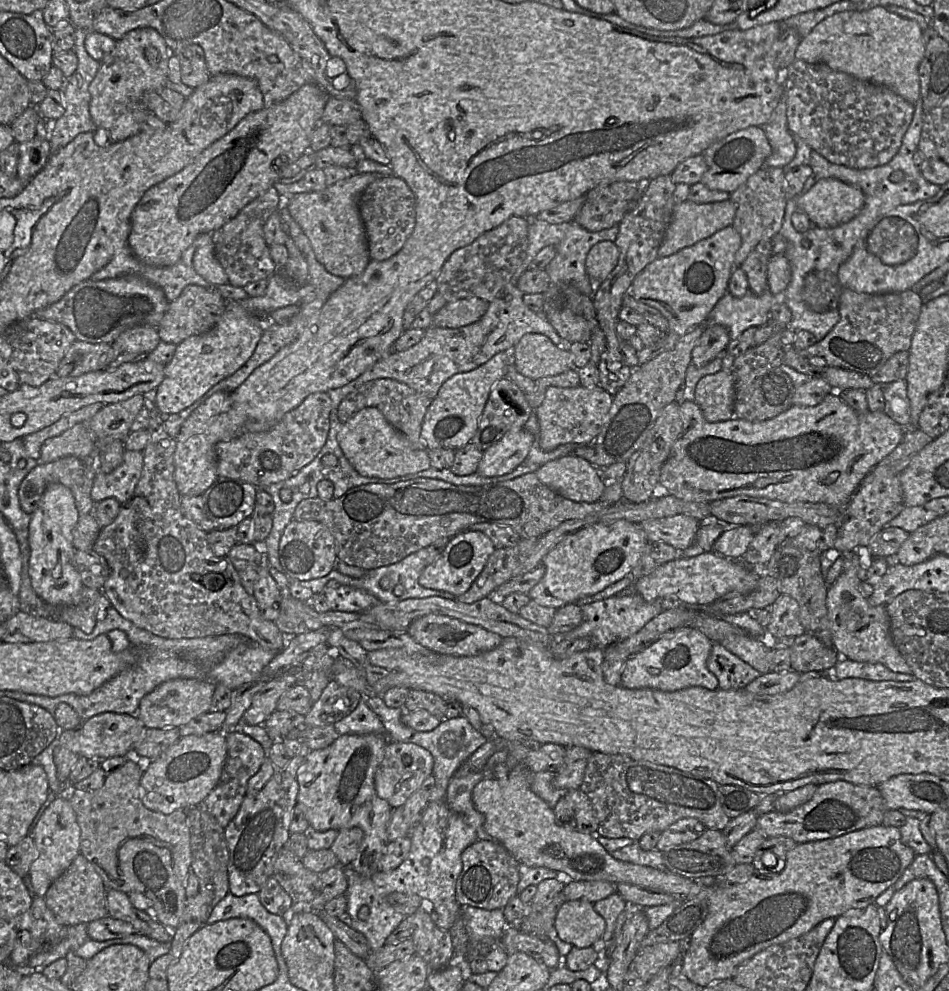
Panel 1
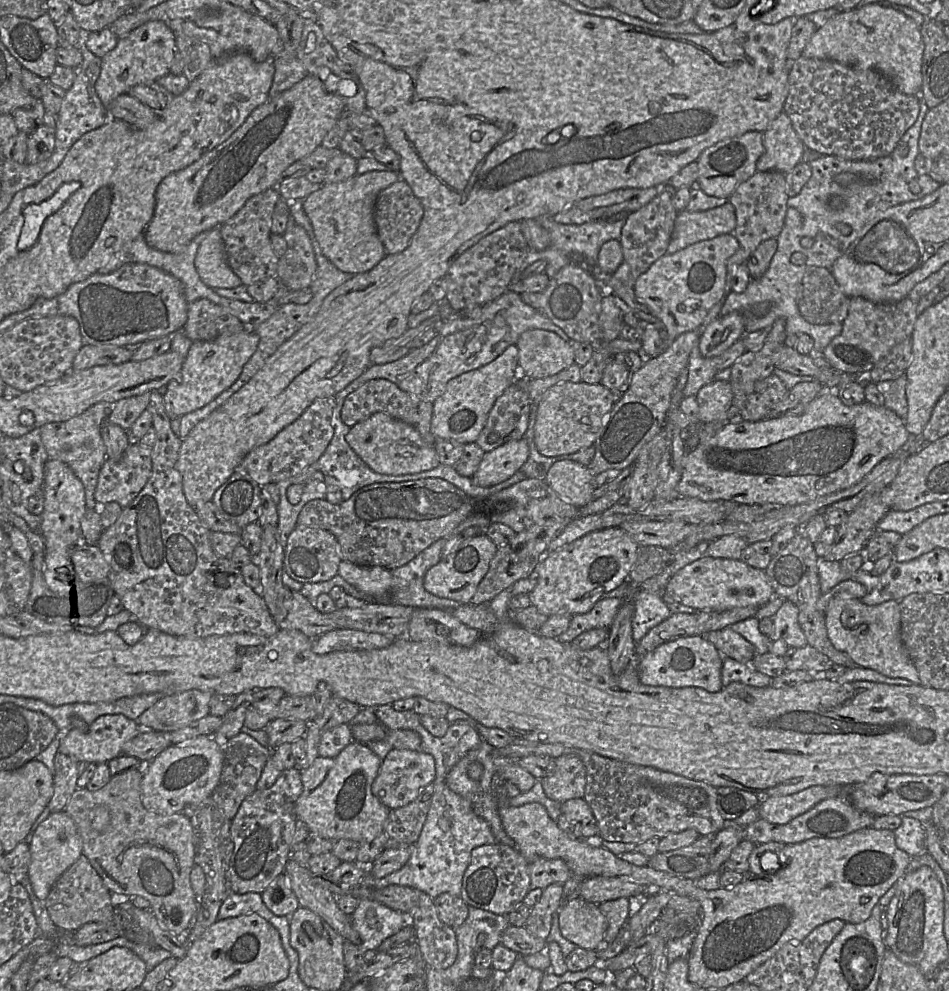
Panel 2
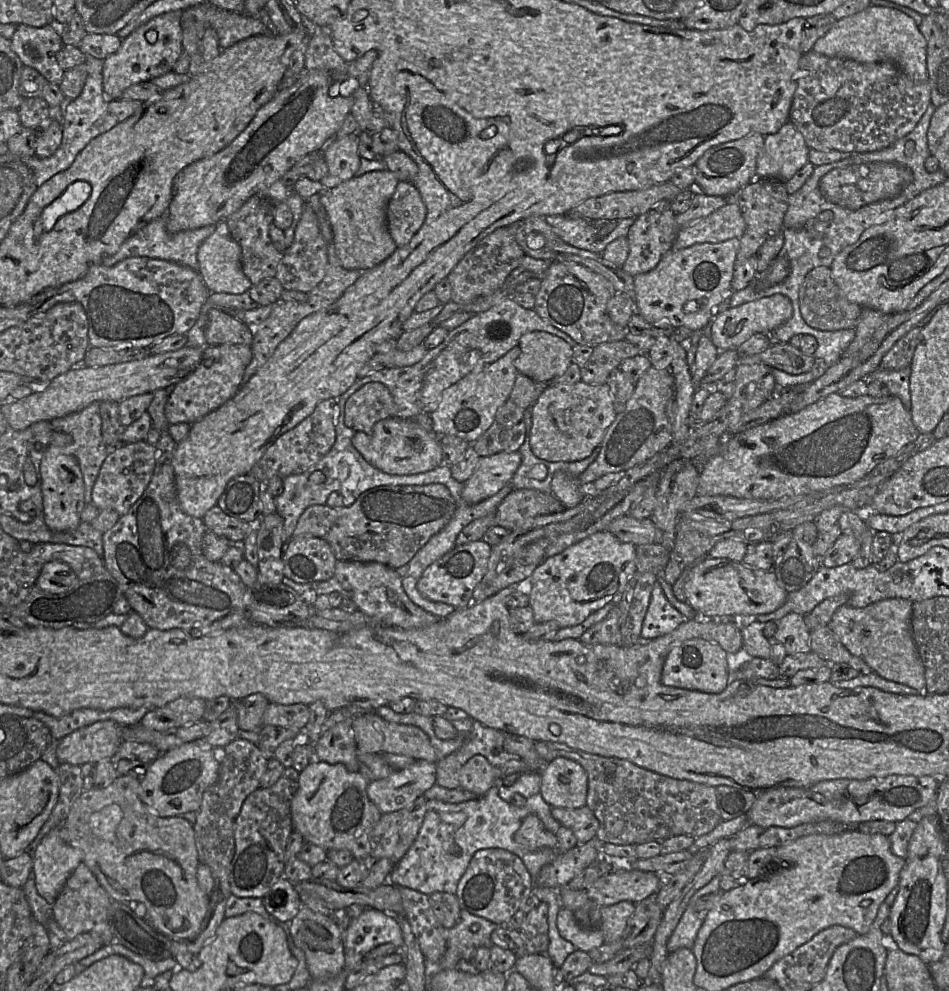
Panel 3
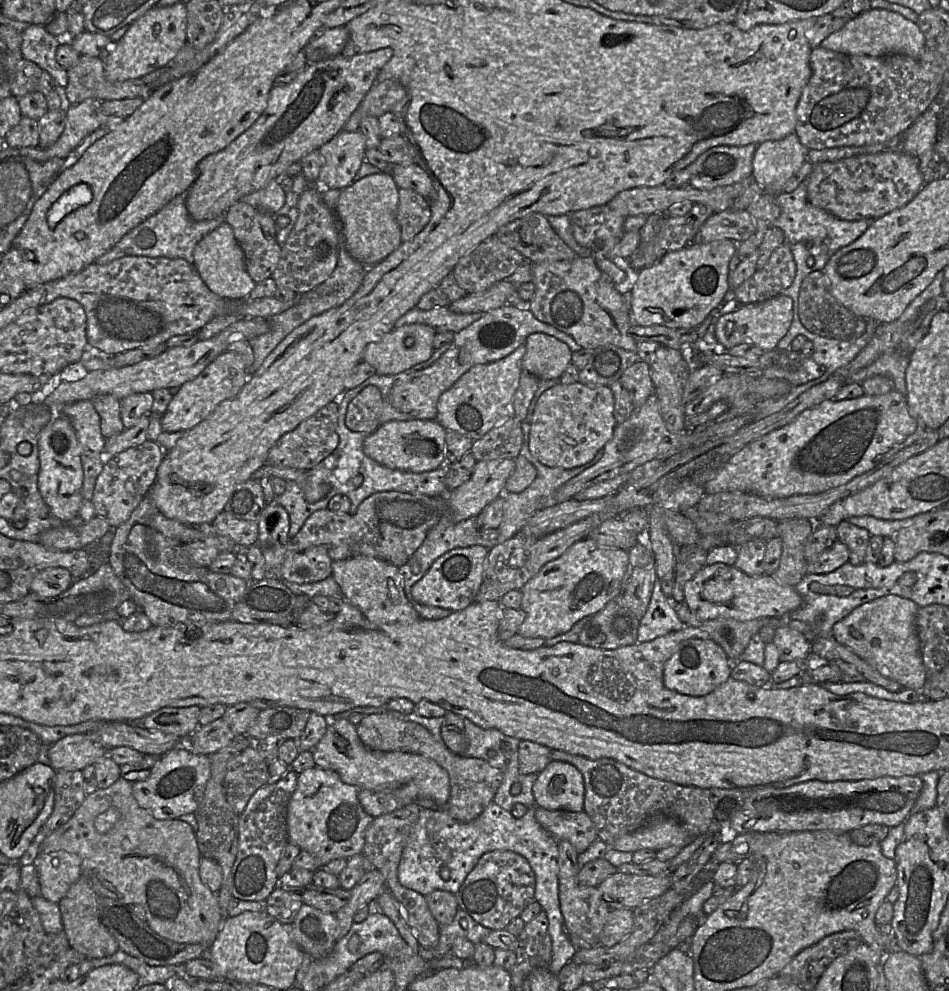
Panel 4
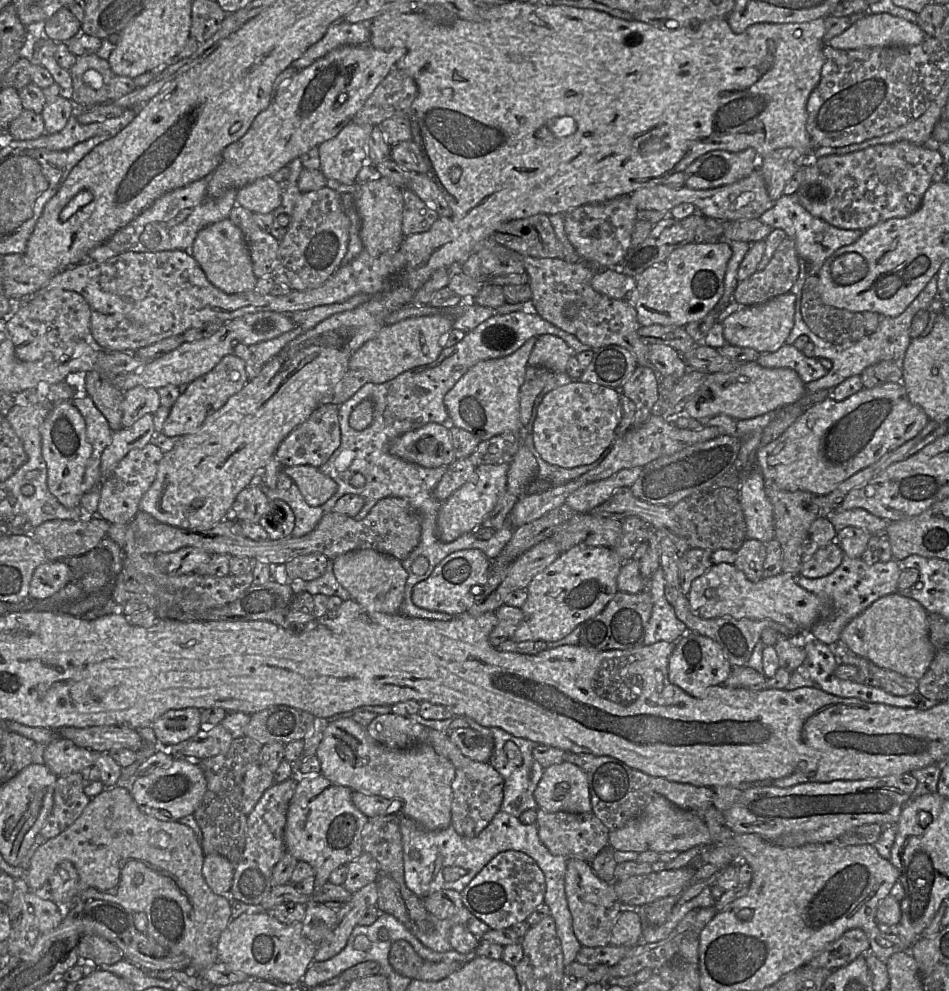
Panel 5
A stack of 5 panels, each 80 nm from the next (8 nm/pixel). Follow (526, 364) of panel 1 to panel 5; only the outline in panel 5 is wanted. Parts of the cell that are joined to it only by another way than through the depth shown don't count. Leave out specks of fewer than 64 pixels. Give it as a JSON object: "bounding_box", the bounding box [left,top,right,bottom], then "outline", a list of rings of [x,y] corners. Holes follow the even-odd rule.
{"bounding_box":[528,335,576,373],"outline":[[[539,335],[528,359],[528,366],[545,367],[554,373],[565,372],[569,358],[576,354],[560,337]]]}

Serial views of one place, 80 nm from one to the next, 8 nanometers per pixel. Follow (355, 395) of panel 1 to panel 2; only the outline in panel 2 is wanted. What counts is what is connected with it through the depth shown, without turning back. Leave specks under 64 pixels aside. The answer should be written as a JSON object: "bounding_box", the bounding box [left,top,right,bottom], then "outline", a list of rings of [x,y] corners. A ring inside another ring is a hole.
{"bounding_box":[341,379,435,448],"outline":[[[371,379],[350,393],[343,403],[341,419],[349,427],[368,419],[371,415],[382,412],[395,419],[399,419],[414,426],[423,439],[435,448],[435,436],[431,432],[433,403],[420,400],[400,389],[395,383],[387,379]]]}

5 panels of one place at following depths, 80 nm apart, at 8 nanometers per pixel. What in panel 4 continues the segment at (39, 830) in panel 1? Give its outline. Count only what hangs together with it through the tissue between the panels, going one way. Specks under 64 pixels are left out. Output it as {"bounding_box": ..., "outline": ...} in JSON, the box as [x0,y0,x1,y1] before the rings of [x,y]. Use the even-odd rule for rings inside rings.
{"bounding_box":[33,850,81,904],"outline":[[[64,850],[39,853],[33,865],[39,879],[40,895],[56,904],[81,876],[80,856]]]}

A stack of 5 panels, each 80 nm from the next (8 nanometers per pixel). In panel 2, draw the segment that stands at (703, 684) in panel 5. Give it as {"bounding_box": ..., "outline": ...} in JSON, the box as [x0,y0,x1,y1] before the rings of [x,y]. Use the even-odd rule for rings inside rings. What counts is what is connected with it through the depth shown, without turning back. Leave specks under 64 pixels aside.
{"bounding_box":[638,635,723,693],"outline":[[[704,635],[680,636],[638,656],[639,680],[649,686],[698,687],[715,693],[723,688],[721,681],[723,657]]]}

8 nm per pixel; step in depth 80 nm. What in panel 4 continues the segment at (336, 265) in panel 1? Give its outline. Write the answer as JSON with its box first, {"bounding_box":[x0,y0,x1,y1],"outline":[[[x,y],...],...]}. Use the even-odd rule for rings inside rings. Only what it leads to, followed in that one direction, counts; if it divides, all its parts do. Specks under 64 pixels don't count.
{"bounding_box":[334,172,401,266],"outline":[[[390,172],[365,176],[341,190],[334,213],[344,246],[352,258],[374,266],[400,246],[401,231],[396,220],[398,202],[399,187]]]}

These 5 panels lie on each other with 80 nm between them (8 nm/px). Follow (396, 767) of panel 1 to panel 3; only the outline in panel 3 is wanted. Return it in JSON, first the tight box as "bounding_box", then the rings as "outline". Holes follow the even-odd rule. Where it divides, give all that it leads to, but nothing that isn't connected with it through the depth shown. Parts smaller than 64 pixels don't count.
{"bounding_box":[367,760,436,814],"outline":[[[415,760],[386,778],[370,782],[367,795],[382,814],[395,812],[411,805],[435,785],[436,772],[436,763]]]}

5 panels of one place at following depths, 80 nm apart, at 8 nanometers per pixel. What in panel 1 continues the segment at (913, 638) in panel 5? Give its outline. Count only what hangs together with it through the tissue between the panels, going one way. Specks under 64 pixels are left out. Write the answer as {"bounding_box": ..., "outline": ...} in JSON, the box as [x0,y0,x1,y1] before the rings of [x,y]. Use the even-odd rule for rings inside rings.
{"bounding_box":[825,551,912,674],"outline":[[[852,551],[841,556],[844,558],[843,571],[828,587],[825,598],[832,648],[838,654],[838,661],[849,659],[879,663],[893,672],[912,674],[911,668],[893,643],[886,606],[870,606],[859,590],[862,583],[860,569],[863,567],[863,554],[860,556],[858,551]]]}

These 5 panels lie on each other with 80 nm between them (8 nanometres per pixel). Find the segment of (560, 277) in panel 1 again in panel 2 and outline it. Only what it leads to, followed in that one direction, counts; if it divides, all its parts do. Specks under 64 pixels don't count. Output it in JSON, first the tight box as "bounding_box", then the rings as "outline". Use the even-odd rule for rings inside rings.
{"bounding_box":[522,217,625,279],"outline":[[[540,217],[539,222],[541,226],[546,229],[550,235],[550,245],[541,251],[528,249],[522,268],[525,269],[530,264],[537,260],[544,260],[546,268],[544,273],[551,279],[557,272],[568,264],[578,264],[585,267],[588,271],[592,271],[596,267],[597,256],[601,246],[608,240],[619,240],[621,230],[625,223],[625,217],[622,218],[605,218],[591,220],[582,224],[561,224],[555,222],[552,217]]]}

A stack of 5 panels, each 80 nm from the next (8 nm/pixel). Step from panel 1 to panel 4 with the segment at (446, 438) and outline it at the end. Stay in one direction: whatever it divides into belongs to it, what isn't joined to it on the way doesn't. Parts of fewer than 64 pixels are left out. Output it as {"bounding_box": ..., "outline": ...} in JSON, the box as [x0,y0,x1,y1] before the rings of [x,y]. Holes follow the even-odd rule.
{"bounding_box":[436,344,526,439],"outline":[[[521,344],[508,356],[491,363],[475,365],[439,398],[436,421],[446,431],[455,431],[471,439],[482,438],[489,430],[515,416],[513,397],[519,386],[522,358],[526,351]]]}

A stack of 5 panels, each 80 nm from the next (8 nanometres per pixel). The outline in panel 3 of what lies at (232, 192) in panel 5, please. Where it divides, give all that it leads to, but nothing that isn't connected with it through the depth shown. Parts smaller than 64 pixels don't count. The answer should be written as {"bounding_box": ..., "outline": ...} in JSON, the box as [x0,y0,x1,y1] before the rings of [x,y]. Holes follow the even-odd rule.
{"bounding_box":[101,217,216,273],"outline":[[[161,217],[151,221],[137,233],[129,237],[122,243],[115,254],[106,257],[101,264],[111,267],[129,257],[147,257],[181,264],[199,273],[199,263],[197,259],[198,249],[200,245],[214,233],[215,229],[216,225],[209,225],[194,230],[170,233],[166,226],[166,218]]]}

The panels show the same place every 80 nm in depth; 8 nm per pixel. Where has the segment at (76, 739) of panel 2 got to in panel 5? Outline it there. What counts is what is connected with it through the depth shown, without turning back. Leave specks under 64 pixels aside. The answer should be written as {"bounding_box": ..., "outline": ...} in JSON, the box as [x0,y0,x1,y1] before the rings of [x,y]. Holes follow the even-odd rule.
{"bounding_box":[43,737,93,776],"outline":[[[61,737],[49,743],[43,753],[44,764],[57,776],[81,773],[93,766],[93,752]]]}

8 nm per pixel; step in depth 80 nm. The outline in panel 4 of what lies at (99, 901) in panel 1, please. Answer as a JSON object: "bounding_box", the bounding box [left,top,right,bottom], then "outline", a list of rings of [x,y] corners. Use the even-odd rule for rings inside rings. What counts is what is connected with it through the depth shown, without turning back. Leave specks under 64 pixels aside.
{"bounding_box":[58,876,119,959],"outline":[[[80,876],[58,903],[63,922],[63,930],[68,938],[70,947],[88,959],[105,958],[119,950],[114,937],[100,922],[98,898],[99,896],[87,879],[84,876]]]}

